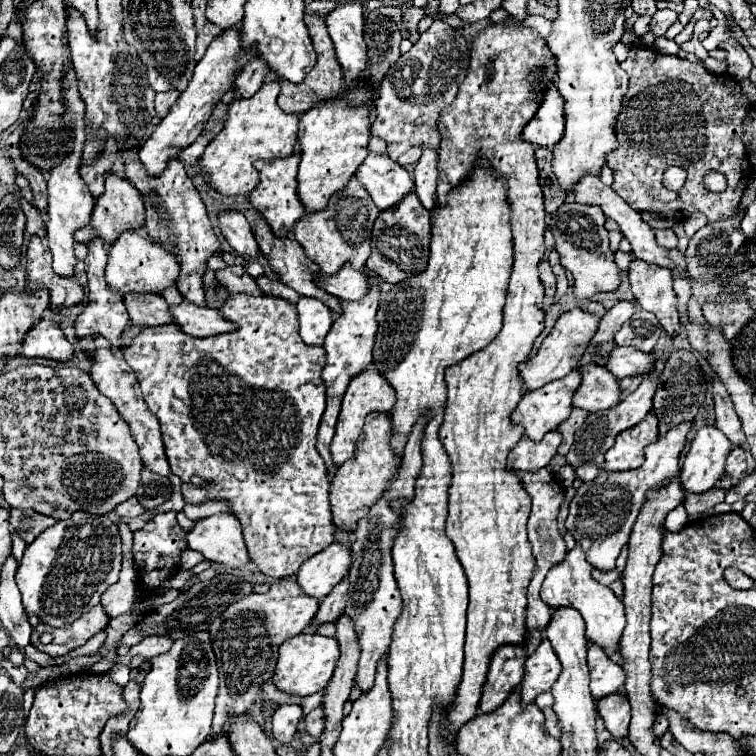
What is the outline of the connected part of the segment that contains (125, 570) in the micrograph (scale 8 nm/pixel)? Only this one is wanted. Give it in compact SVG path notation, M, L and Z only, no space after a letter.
M119 524L119 532L123 540L123 566L119 574L121 578L101 598L101 606L109 614L109 618L117 618L119 614L125 614L137 600L137 568L131 552L133 532L125 524Z

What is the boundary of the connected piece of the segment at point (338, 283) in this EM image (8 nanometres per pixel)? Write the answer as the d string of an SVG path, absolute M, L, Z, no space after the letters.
M351 262L333 276L323 274L317 282L327 294L333 294L339 300L347 302L363 298L369 290L369 274L365 270L355 270Z

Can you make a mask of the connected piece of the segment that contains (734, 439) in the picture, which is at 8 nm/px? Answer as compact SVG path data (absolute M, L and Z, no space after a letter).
M715 378L713 382L713 400L715 400L715 426L731 440L733 448L745 444L745 434L741 430L739 416L733 410L733 402L721 384L721 380Z

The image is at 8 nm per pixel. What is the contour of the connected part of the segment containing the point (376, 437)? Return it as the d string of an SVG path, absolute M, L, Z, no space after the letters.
M369 414L363 426L363 432L359 436L359 442L357 442L357 452L353 454L351 460L347 460L343 466L337 468L331 480L329 502L333 510L333 522L337 528L343 528L345 532L353 534L357 522L367 516L367 510L389 488L393 476L399 470L399 458L393 454L389 440L391 440L389 414Z

